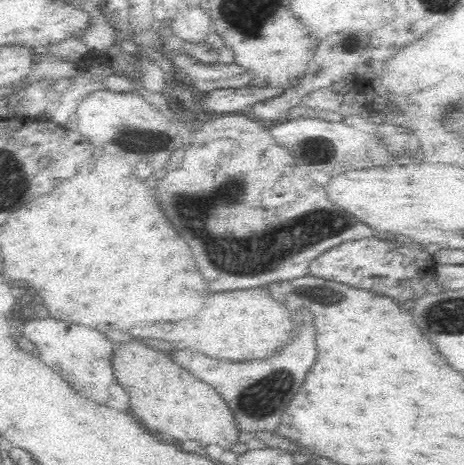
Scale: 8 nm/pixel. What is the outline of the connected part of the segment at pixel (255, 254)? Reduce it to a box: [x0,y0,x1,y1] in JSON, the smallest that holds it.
[158,110,375,291]

